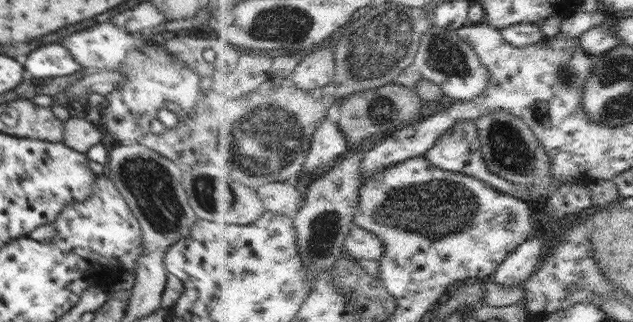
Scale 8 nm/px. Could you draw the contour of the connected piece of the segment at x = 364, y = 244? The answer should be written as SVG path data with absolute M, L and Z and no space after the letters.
M358 224L353 225L346 239L345 249L354 258L378 262L381 262L386 254L382 239Z

